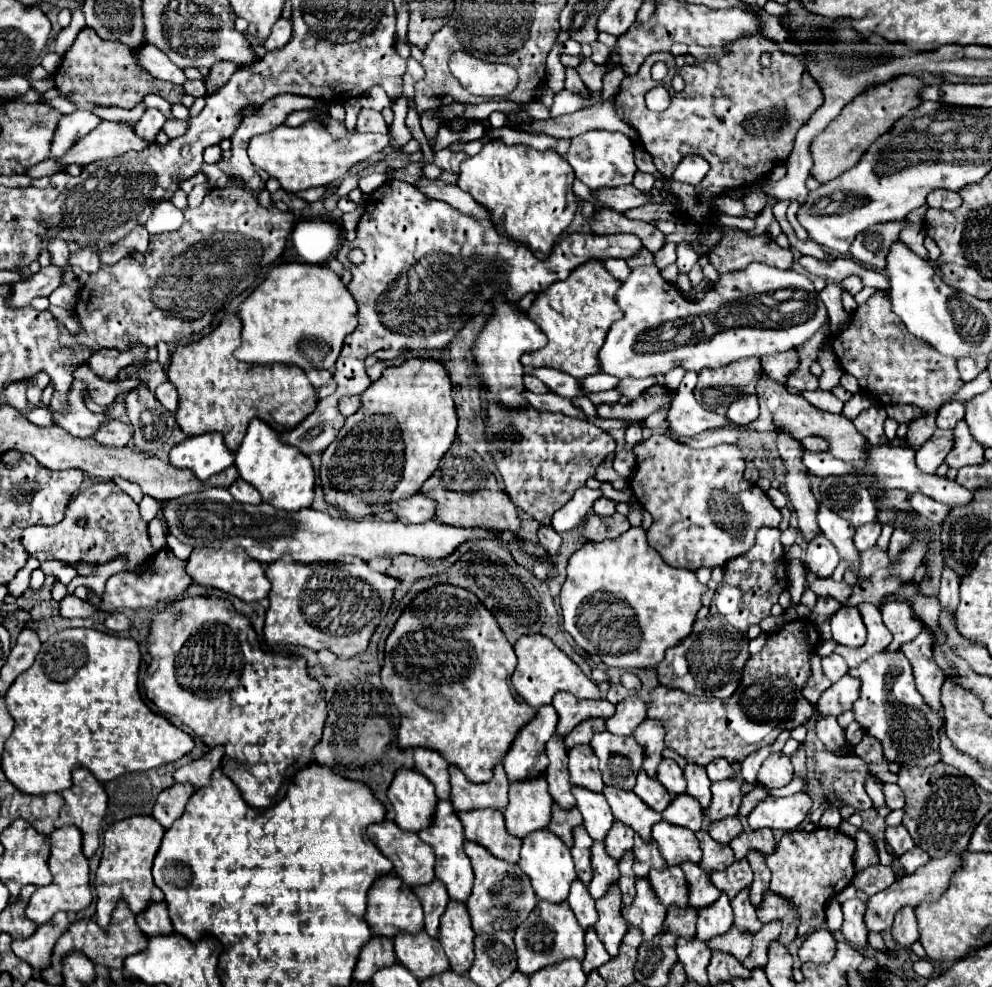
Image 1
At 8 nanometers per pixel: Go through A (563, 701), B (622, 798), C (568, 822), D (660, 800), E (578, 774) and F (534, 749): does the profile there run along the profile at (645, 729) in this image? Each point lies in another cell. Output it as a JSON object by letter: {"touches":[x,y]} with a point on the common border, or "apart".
{"A":"apart","B":"apart","C":"apart","D":{"touches":[647,773]},"E":"apart","F":"apart"}

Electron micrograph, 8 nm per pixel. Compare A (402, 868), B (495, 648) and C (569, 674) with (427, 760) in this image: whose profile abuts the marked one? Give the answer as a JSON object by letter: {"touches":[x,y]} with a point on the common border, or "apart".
{"A":"apart","B":{"touches":[434,750]},"C":"apart"}

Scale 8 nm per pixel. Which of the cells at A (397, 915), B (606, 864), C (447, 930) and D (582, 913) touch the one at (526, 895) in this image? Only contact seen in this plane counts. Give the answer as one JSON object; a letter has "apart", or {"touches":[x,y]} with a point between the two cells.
{"A":"apart","B":"apart","C":{"touches":[470,919]},"D":"apart"}

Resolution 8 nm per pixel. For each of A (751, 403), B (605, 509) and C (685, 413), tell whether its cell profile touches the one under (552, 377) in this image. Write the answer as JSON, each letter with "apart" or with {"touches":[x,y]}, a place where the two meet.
{"A":"apart","B":"apart","C":"apart"}

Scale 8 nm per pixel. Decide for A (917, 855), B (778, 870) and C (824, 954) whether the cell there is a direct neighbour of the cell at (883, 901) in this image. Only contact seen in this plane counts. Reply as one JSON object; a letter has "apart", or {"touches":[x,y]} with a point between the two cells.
{"A":{"touches":[919,867]},"B":"apart","C":"apart"}

